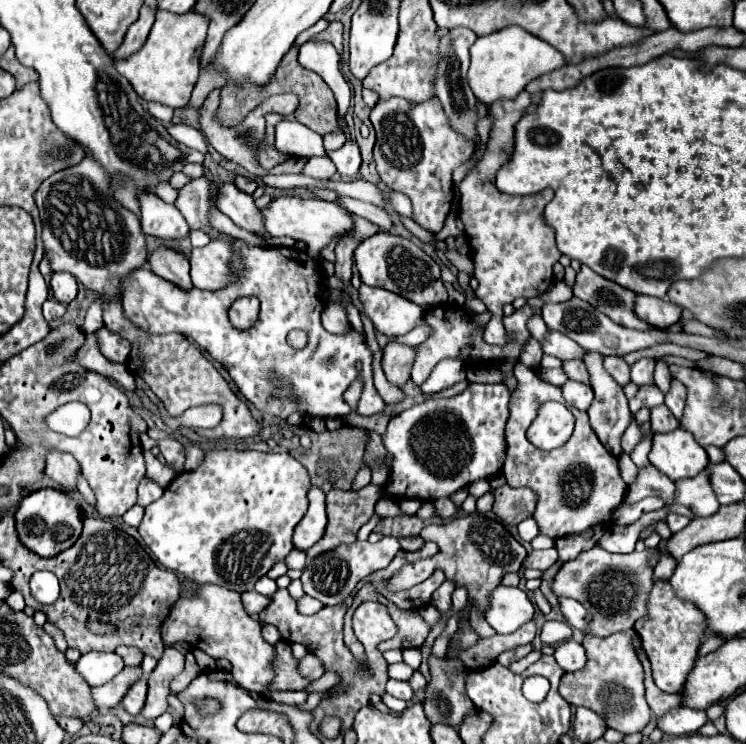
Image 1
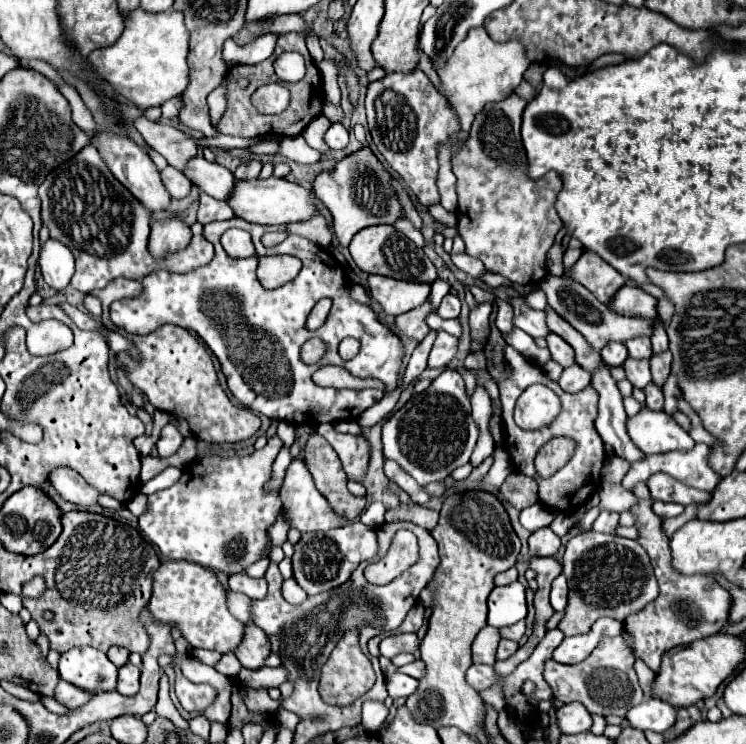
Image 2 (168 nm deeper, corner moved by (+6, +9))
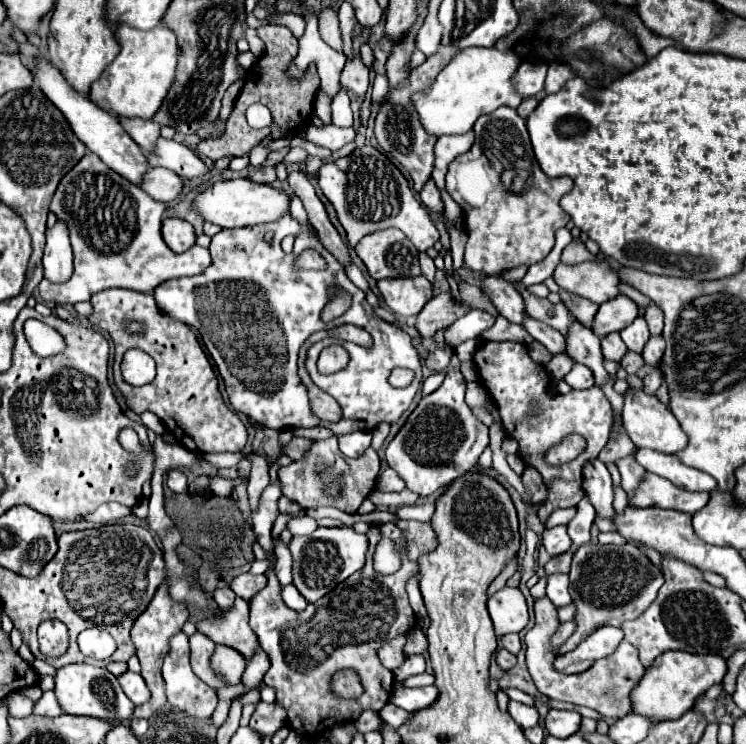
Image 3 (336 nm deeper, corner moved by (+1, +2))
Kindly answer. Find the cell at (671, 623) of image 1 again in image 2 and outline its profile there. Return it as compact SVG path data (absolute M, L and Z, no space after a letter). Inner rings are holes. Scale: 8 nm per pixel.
M636 486L632 490L638 496L638 504L630 510L636 516L636 528L640 530L638 540L650 554L654 574L660 586L660 594L654 602L646 604L640 612L630 614L626 618L624 628L634 638L634 654L646 662L646 666L654 672L660 670L662 656L680 644L692 644L700 638L720 632L728 622L728 608L730 608L730 594L724 590L714 578L710 576L682 576L670 566L670 546L668 538L662 534L660 526L662 520L652 512L652 498L646 486Z

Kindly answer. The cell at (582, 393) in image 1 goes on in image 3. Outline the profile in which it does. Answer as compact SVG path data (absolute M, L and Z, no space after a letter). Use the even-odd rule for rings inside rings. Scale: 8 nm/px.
M575 363L573 369L565 375L565 381L573 387L573 389L587 389L591 385L595 385L595 379L593 379L593 373L589 367L581 365L581 363Z

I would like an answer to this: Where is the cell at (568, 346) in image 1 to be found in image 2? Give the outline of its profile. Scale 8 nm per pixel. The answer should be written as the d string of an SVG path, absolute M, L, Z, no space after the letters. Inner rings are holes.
M522 298L512 300L514 306L514 324L516 328L528 332L532 338L546 338L550 334L550 328L546 324L546 312L530 310Z

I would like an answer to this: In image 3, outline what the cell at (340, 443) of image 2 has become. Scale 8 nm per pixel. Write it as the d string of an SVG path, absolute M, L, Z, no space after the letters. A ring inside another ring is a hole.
M337 437L313 441L311 447L307 449L307 453L303 455L303 459L291 461L287 467L279 469L279 481L281 481L283 495L289 497L291 501L299 503L303 509L333 505L345 513L351 513L351 515L357 513L359 505L375 489L377 475L379 475L379 457L373 449L367 449L367 453L363 453L363 457L359 457L359 459L349 459L339 451ZM335 481L341 481L343 487L337 497L331 497L325 493L325 487Z

